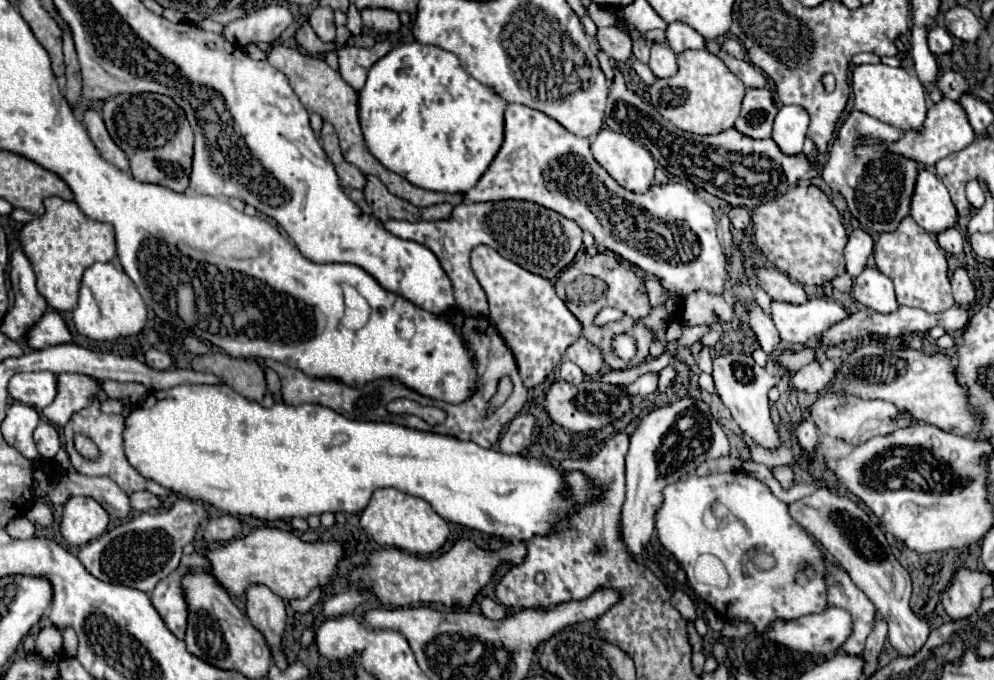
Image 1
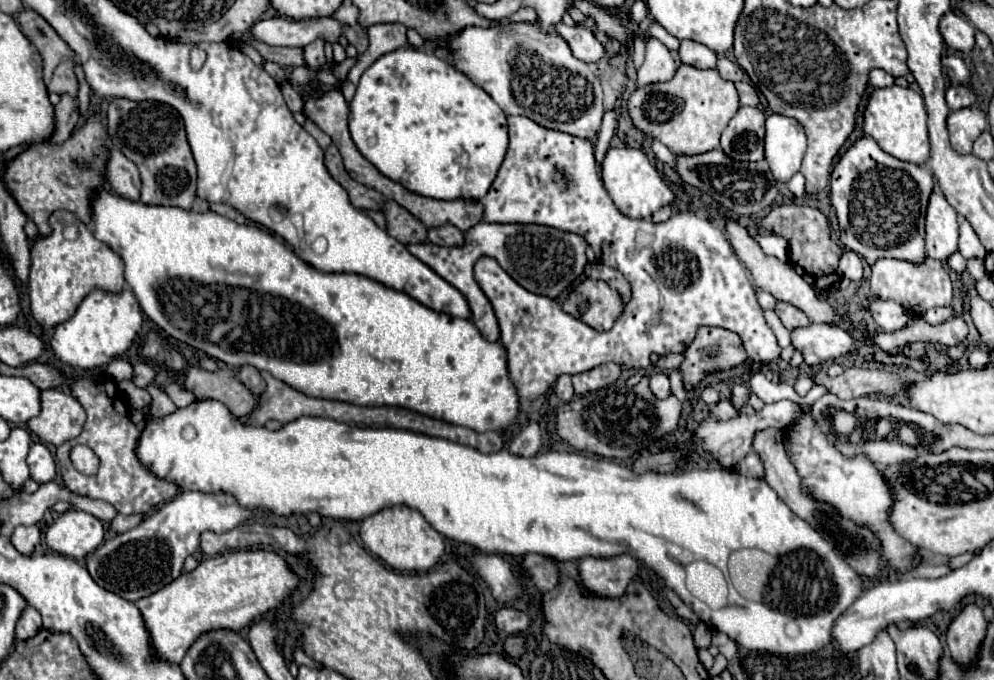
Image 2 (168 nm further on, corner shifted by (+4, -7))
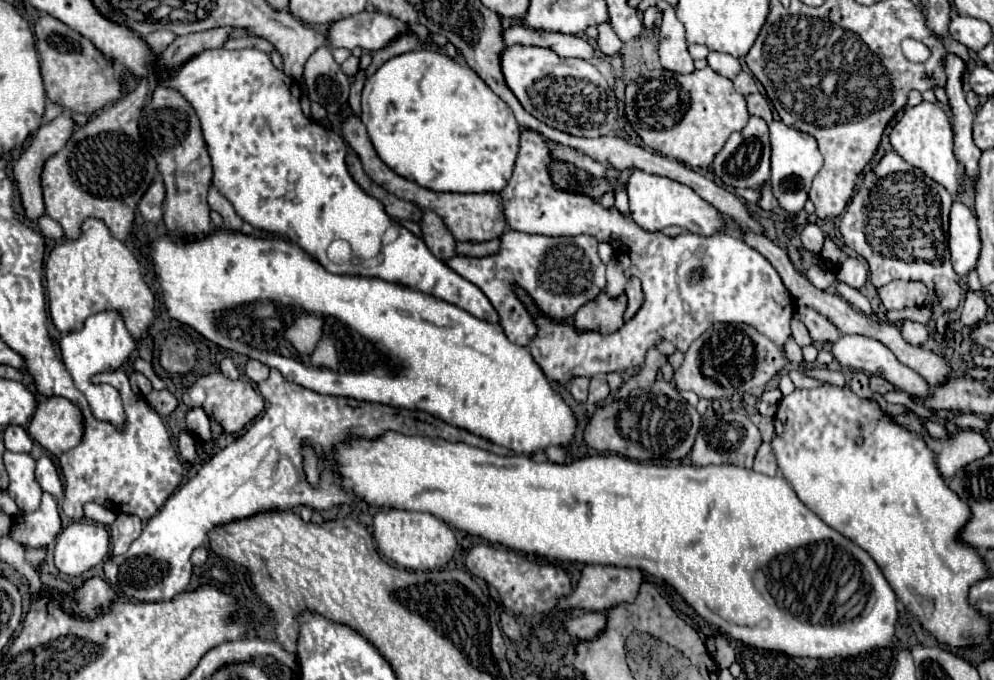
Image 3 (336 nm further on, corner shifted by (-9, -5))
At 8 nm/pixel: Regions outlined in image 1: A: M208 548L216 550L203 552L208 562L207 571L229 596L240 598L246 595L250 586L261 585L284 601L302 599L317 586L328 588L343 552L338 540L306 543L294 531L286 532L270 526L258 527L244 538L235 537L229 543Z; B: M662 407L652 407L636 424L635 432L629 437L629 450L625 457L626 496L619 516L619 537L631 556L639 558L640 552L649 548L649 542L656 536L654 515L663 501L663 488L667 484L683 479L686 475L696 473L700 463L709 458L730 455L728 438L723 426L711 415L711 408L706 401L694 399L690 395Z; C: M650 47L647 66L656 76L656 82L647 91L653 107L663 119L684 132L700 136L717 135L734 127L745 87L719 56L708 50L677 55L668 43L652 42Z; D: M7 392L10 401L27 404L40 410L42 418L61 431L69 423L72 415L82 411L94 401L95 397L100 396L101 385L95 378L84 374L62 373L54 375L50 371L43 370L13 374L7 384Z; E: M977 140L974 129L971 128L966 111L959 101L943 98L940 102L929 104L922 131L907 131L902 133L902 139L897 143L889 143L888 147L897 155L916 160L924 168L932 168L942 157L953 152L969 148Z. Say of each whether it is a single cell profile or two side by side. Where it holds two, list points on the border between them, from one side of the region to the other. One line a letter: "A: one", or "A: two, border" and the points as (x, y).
A: one
B: one
C: two, border (677, 55), (677, 71), (675, 74), (656, 79)
D: two, border (56, 375), (56, 393), (53, 400), (40, 410)
E: one

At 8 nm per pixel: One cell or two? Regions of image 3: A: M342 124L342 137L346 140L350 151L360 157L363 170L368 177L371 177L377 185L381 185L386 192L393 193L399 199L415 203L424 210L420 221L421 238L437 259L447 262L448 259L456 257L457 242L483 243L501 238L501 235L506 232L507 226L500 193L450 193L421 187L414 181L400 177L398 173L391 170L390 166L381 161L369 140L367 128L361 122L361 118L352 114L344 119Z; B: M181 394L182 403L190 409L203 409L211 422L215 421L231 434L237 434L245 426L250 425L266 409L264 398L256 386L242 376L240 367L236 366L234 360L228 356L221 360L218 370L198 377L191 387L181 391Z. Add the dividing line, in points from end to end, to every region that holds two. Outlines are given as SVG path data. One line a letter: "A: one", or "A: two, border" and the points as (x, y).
A: two, border (424, 211), (427, 209), (434, 211), (458, 241)
B: two, border (218, 370), (231, 379), (242, 376)

